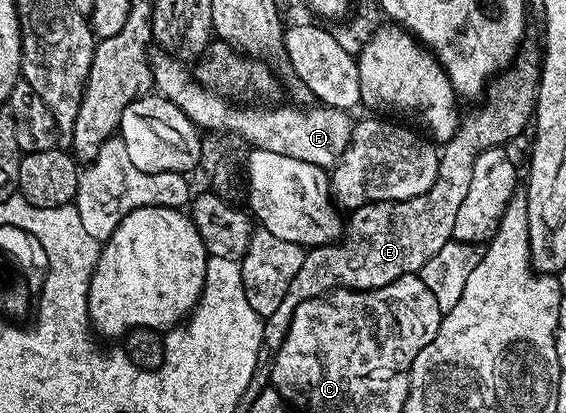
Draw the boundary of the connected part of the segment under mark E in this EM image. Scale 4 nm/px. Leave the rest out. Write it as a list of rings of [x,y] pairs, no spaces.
[[[526,44],[513,58],[512,66],[508,72],[484,94],[485,106],[475,110],[474,113],[467,114],[466,117],[464,114],[460,118],[456,133],[453,134],[451,140],[444,142],[443,148],[440,150],[438,178],[435,179],[435,183],[429,191],[417,198],[374,204],[371,209],[373,218],[370,221],[361,221],[362,214],[360,212],[350,212],[347,217],[347,232],[340,238],[339,243],[314,245],[306,252],[303,267],[299,267],[295,279],[291,279],[291,287],[287,287],[287,295],[283,295],[283,303],[279,303],[275,315],[264,318],[263,353],[266,358],[272,359],[279,351],[289,330],[295,307],[299,307],[299,303],[309,301],[312,297],[324,297],[325,294],[332,293],[336,288],[358,291],[378,289],[379,287],[387,287],[387,283],[395,283],[395,279],[403,279],[403,275],[420,274],[424,264],[433,255],[438,254],[444,244],[453,240],[455,215],[459,215],[459,207],[463,207],[463,199],[467,199],[467,191],[471,191],[471,175],[477,156],[488,149],[508,146],[508,141],[515,140],[528,125],[530,128],[531,122],[534,120],[537,107],[537,87],[541,81],[543,53],[538,46],[536,49],[535,46],[528,45]]]

